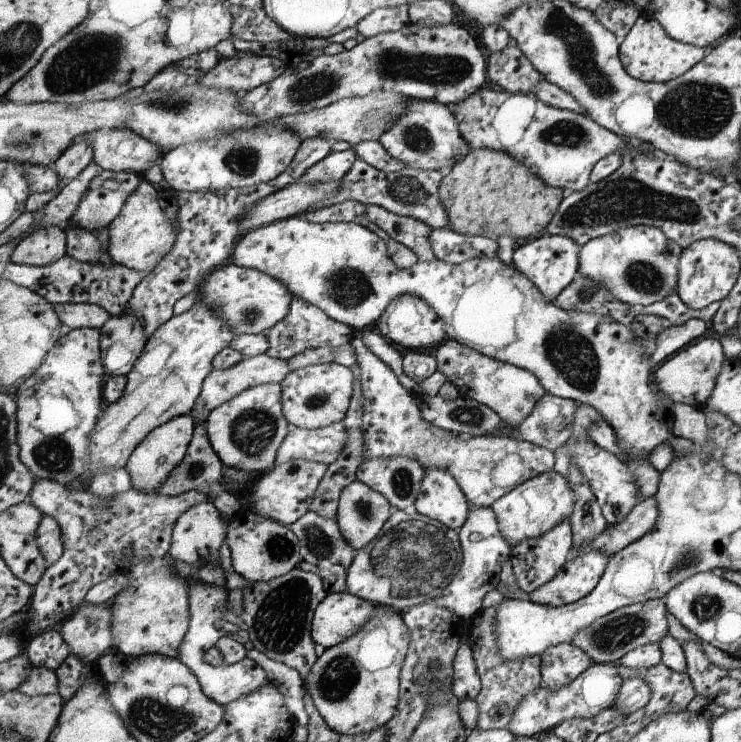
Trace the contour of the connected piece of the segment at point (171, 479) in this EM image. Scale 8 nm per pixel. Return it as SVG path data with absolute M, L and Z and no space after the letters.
M197 425L194 429L194 438L186 458L175 468L175 471L166 479L166 482L163 482L162 486L156 488L155 493L166 496L178 496L198 491L202 494L207 494L207 499L215 504L223 520L229 523L239 514L241 502L227 489L227 485L222 480L224 478L223 475L222 461L212 448L206 426Z

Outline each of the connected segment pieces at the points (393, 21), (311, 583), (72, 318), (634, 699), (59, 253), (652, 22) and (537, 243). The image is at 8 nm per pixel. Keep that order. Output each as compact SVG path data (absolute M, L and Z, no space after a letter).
M409 5L375 10L357 24L357 30L365 38L402 30L411 25L409 10Z
M296 567L270 582L239 582L244 593L244 627L254 648L269 658L283 662L307 677L320 658L321 649L312 638L312 622L319 604L328 596L323 580L314 573Z
M68 303L56 305L57 313L68 330L102 330L113 317L105 308L92 303Z
M642 677L625 680L615 706L624 716L635 712L638 708L646 708L654 696L651 684Z
M43 227L23 238L14 253L13 263L48 266L68 255L65 227Z
M641 15L631 33L621 40L620 58L627 73L644 82L667 83L687 73L706 57L705 50L675 41L657 19Z
M549 232L527 242L519 243L512 258L513 265L522 271L541 290L549 301L555 300L570 286L580 272L582 247L570 237Z

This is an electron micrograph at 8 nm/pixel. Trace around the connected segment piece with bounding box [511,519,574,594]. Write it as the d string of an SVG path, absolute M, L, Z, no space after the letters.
M569 519L561 522L554 530L551 530L543 537L524 541L521 546L517 546L511 560L513 561L516 582L519 588L526 593L532 594L544 585L551 583L555 576L558 576L558 573L566 566L573 549L574 531Z

